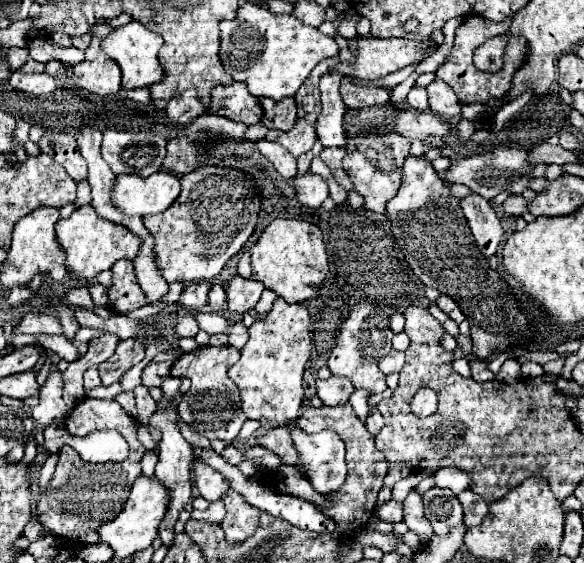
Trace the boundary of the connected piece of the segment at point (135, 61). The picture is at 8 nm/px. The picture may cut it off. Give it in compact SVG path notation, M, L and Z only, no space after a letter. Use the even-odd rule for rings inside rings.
M130 22L126 26L114 28L104 40L102 48L108 52L110 58L114 58L122 70L122 88L134 90L134 88L148 88L164 78L164 68L158 62L158 50L162 46L162 38L156 32L150 32L140 22Z

